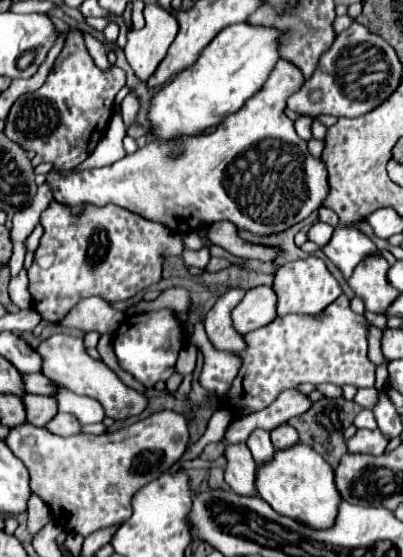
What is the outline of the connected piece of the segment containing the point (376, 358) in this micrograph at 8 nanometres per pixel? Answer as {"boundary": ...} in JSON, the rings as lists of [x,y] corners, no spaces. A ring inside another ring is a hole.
{"boundary":[[[370,326],[370,338],[368,338],[368,342],[370,342],[370,350],[368,350],[368,358],[370,358],[370,362],[372,362],[374,366],[386,364],[386,358],[382,356],[382,346],[380,346],[380,332],[378,332],[378,328]]]}

